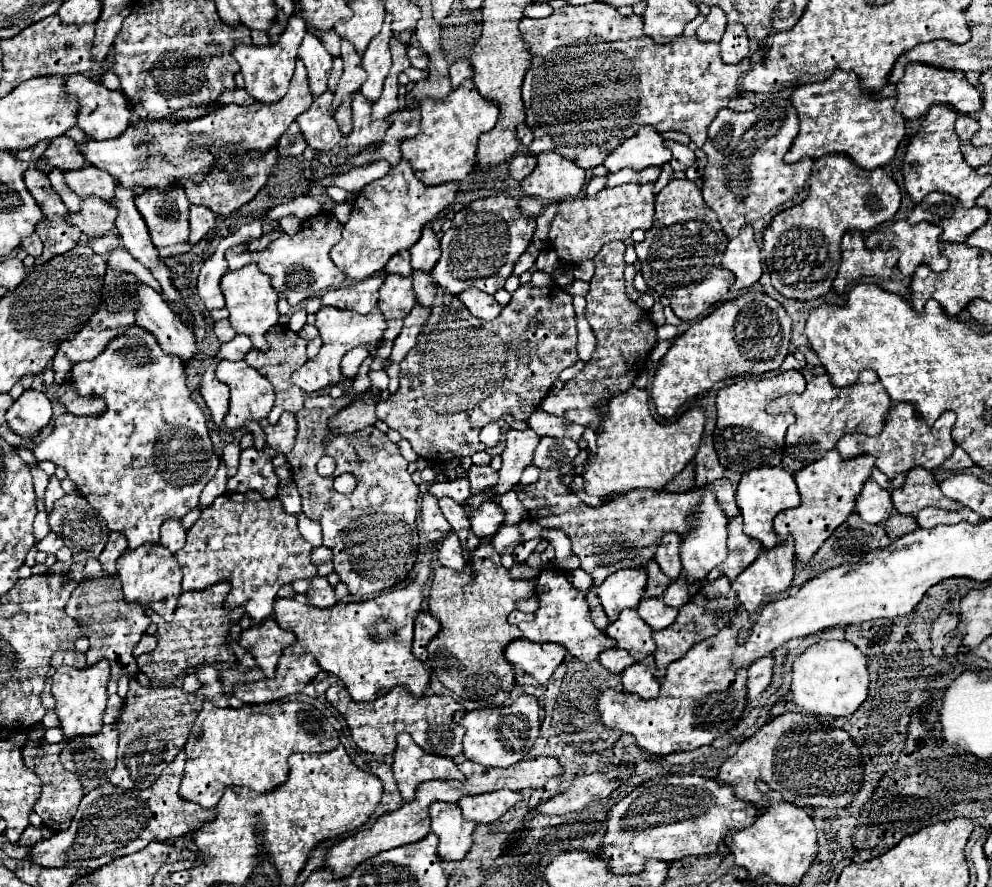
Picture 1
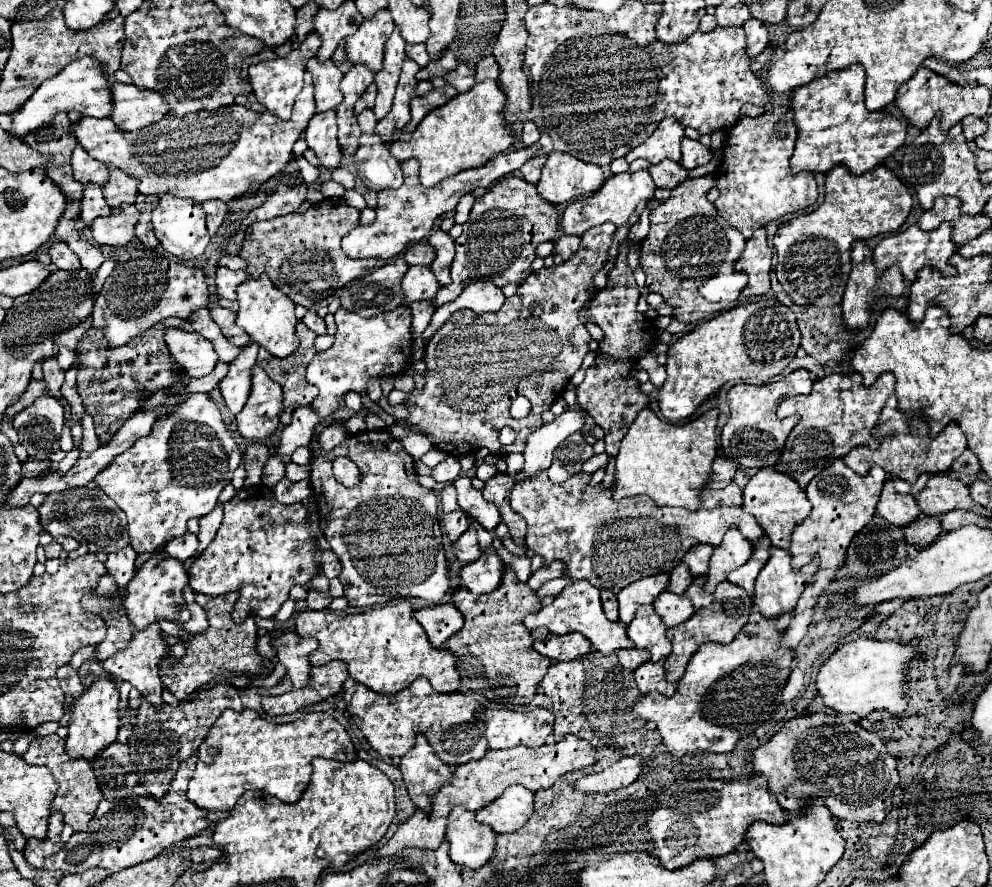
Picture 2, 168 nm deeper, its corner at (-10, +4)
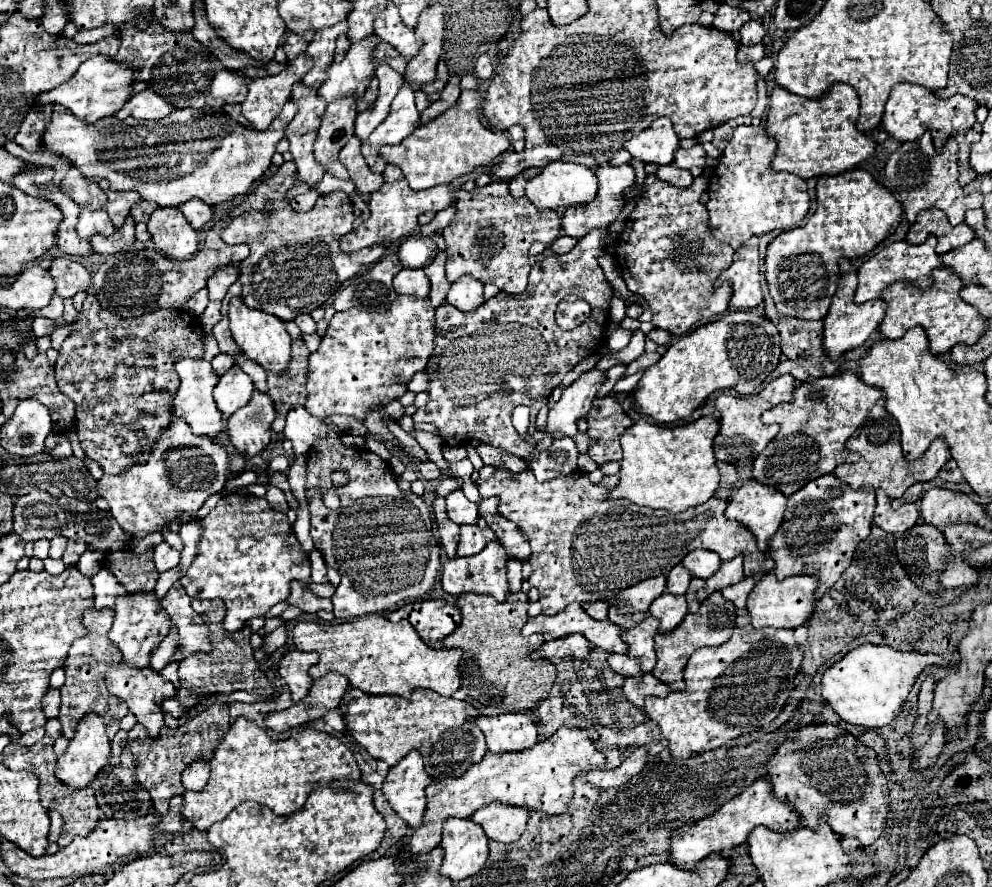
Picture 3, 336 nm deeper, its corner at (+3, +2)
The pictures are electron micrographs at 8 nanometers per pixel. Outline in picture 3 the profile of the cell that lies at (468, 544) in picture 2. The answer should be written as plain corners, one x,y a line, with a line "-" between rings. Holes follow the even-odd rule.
477,525
461,527
461,539
457,547
457,557
469,557
481,551
489,541
495,541
495,533
491,529
479,529

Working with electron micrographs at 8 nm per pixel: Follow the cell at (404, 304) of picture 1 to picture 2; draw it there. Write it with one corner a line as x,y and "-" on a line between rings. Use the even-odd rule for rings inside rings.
410,267
406,277
402,279
402,291
406,293
406,301
422,301
436,297
440,289
438,279
430,271
430,267

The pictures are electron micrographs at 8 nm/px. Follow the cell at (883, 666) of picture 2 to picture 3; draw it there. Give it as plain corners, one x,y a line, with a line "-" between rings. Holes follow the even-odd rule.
861,645
849,651
841,661
825,669
821,679
821,695
827,705
847,723
861,725
865,729
875,729
889,725
901,705
905,703
917,675
931,665
947,665
939,655
917,653
917,651
897,651
887,645

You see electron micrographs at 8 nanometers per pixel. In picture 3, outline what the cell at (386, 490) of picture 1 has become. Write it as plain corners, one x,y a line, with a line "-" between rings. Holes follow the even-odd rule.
329,435
321,441
317,441
311,447
309,463
307,463
307,499
309,499
309,511
311,511
311,537
315,541
315,547
321,551
325,563
329,567
337,569
341,575
341,583
335,589
333,599
333,613
337,619
353,619
369,613
385,613
395,609
395,605
405,605
419,601
427,593
433,591
439,579
441,569
441,557
439,547
433,537
433,521
429,515
429,509
425,501
411,493
401,491
397,487
397,479
393,475
393,469
387,461
383,461
379,455
369,451
367,447
347,447
337,441
337,435
-
331,471
345,471
349,475
347,487
339,489
337,495
341,497
339,509
327,509
323,503
323,495
327,489
331,489
329,473

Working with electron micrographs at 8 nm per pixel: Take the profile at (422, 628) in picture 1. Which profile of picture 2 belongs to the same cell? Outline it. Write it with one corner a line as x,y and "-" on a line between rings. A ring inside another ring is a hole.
440,603
418,609
414,611
414,617
420,621
434,647
442,647
444,641
456,631
460,631
464,625
462,613
452,603

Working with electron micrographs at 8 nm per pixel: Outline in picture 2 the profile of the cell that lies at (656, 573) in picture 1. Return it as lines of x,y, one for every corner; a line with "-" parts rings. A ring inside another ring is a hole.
682,563
682,565
678,565
678,567
672,569
668,591
672,591
672,593
684,593
684,591
688,589
688,585
692,583
692,579
694,579
694,577
692,577
690,569

